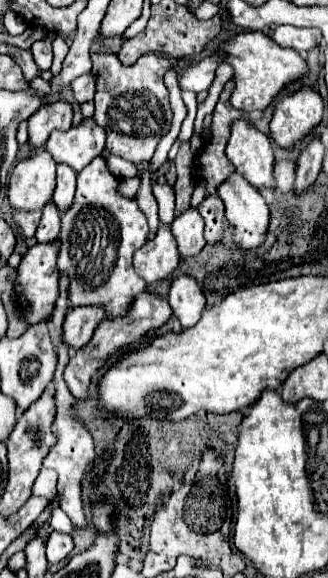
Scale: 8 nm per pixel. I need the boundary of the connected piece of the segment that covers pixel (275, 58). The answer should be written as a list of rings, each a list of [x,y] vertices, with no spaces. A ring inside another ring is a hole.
[[[239,32],[231,40],[225,40],[217,46],[215,56],[221,56],[225,64],[233,66],[233,94],[231,94],[231,106],[251,112],[251,110],[265,110],[273,96],[291,80],[301,78],[307,72],[305,60],[299,56],[299,52],[293,52],[291,48],[283,48],[277,42],[273,42],[269,36],[261,32]]]

